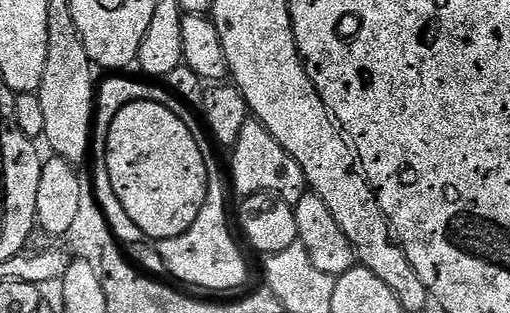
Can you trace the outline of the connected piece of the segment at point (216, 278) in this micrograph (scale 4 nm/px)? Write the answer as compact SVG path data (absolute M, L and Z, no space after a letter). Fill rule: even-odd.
M176 96L163 97L162 102L171 112L178 114L178 118L182 122L186 122L186 130L190 130L190 134L194 134L194 142L198 142L198 150L202 150L202 158L206 162L206 170L208 171L208 193L206 194L206 202L202 206L202 210L198 210L198 218L194 218L190 230L178 234L174 238L166 238L165 240L159 241L160 263L166 272L169 271L176 279L192 286L212 290L214 292L236 290L245 284L248 278L248 266L244 262L244 256L240 253L239 246L236 245L235 238L232 237L231 230L228 229L228 204L224 201L224 184L226 188L225 165L224 168L220 165L220 160L216 157L217 149L214 147L213 141L210 139L209 133L202 123L201 117L197 115L197 113L195 116L186 105L180 104L180 100Z

